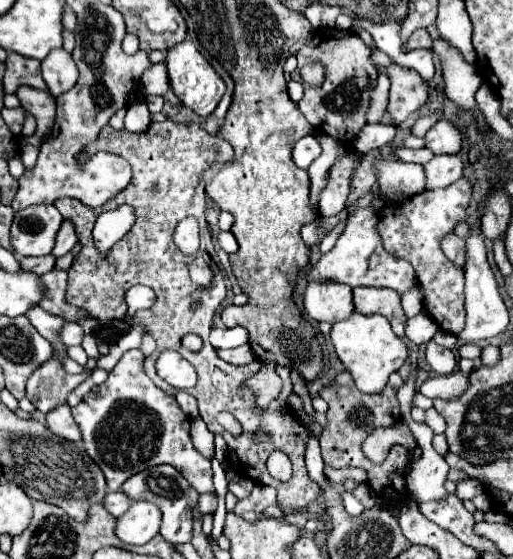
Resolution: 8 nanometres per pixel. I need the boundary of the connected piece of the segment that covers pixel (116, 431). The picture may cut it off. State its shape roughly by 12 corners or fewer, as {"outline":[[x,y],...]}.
{"outline":[[129,349],[73,407],[109,491],[163,463],[215,491],[191,419]]}

